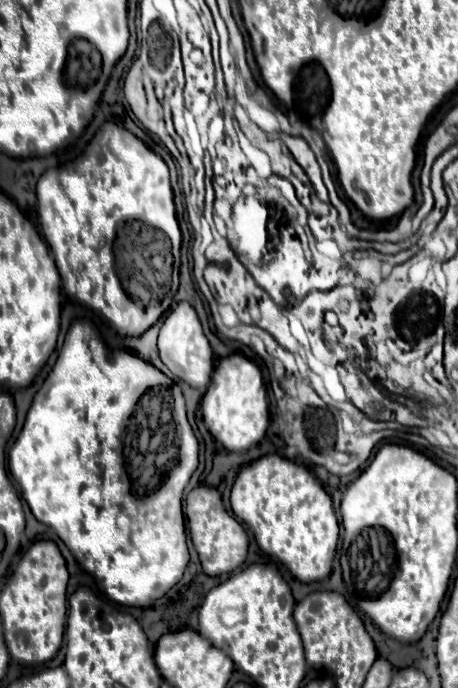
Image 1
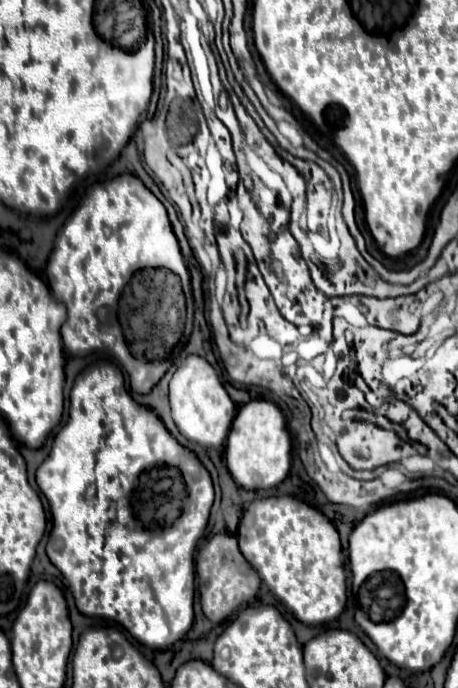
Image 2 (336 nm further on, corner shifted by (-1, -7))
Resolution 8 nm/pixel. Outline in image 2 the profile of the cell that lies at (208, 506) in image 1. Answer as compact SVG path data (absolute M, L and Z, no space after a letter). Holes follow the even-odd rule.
M217 534L199 548L197 580L199 580L199 592L201 592L201 608L205 616L215 624L225 622L239 606L251 602L261 588L259 574L243 558L237 538L229 534Z

